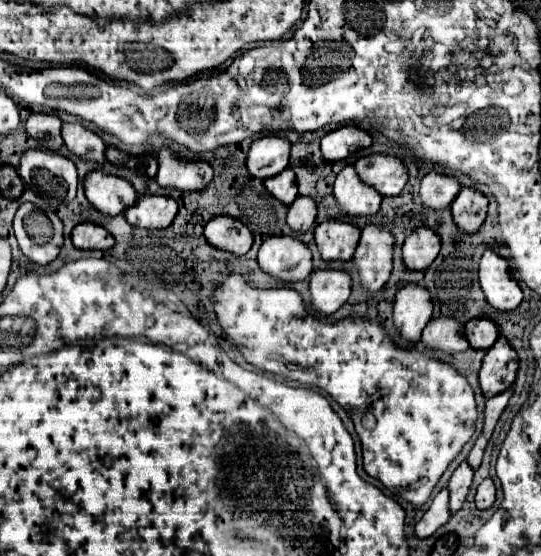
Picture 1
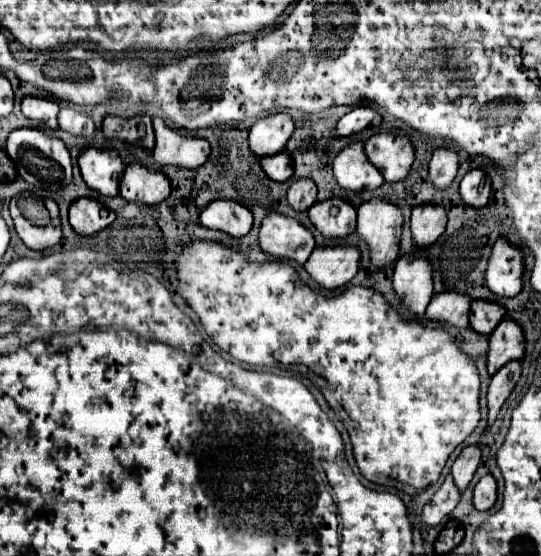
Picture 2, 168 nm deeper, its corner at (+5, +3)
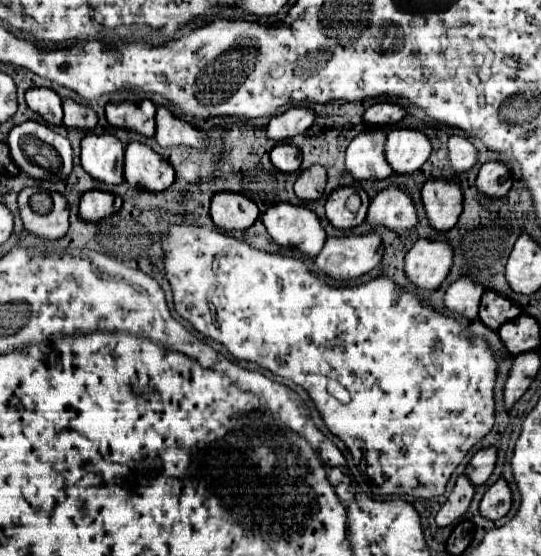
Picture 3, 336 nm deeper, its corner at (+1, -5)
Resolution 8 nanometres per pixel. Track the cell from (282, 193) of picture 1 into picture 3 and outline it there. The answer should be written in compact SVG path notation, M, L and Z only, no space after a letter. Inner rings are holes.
M278 145L272 149L270 153L270 161L274 163L274 167L282 173L294 173L300 169L300 163L302 163L302 155L300 155L300 149L294 147L294 145Z

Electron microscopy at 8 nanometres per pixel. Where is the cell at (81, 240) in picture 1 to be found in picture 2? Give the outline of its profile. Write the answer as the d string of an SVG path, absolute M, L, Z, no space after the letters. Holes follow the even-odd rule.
M80 197L70 205L70 225L82 235L92 235L96 231L102 231L110 223L112 223L110 213L96 199Z

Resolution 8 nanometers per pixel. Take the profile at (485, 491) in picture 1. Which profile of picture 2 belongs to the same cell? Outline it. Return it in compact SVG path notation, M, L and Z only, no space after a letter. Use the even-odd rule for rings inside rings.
M488 473L484 475L474 489L474 507L478 511L488 511L496 503L496 479Z

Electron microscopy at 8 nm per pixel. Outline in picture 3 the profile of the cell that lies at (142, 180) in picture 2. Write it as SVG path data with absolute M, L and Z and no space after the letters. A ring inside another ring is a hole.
M130 143L124 157L124 179L130 187L158 193L174 183L174 169L144 143Z

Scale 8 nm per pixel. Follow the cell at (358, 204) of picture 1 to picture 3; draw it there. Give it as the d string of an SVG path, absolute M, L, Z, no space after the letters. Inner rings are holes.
M378 129L360 133L346 149L346 171L356 179L386 179L392 169L384 157L386 135Z

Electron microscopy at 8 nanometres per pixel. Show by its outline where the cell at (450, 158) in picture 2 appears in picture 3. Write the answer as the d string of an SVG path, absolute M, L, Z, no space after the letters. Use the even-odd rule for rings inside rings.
M450 137L448 141L448 161L456 175L468 171L476 163L476 147L464 137Z

